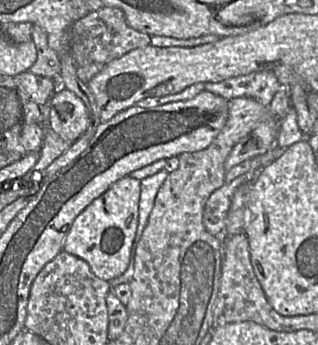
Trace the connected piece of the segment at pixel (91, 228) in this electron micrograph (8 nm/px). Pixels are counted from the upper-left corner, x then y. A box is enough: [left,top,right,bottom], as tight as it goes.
[62,176,140,282]

